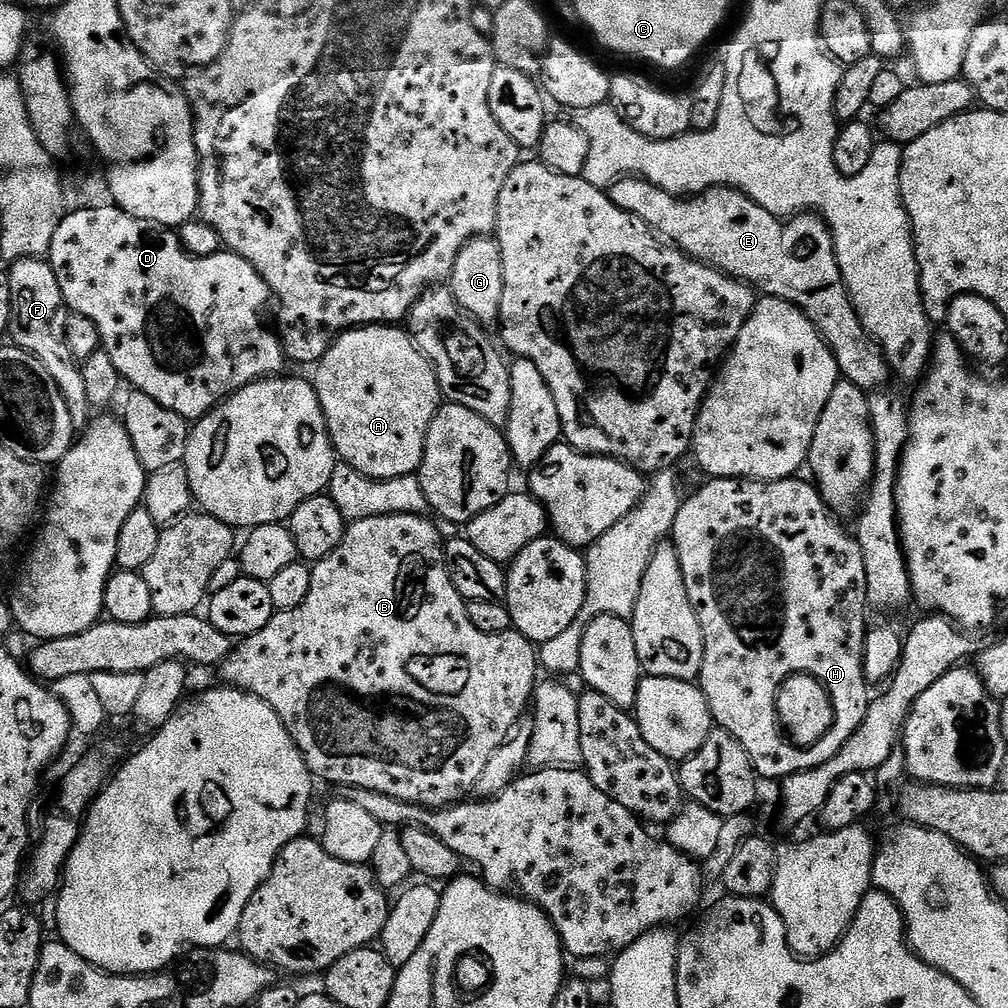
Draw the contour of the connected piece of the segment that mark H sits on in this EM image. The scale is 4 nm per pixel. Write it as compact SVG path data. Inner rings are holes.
M709 479L707 481L709 484L702 485L689 500L687 497L681 503L678 518L674 518L674 526L670 533L670 542L675 546L678 562L682 566L686 594L690 598L690 606L694 606L694 614L702 630L704 653L698 686L704 691L715 727L726 730L744 747L757 777L764 779L765 776L766 779L777 780L777 782L799 772L809 772L811 768L822 766L827 760L834 758L834 754L838 754L838 750L846 746L854 730L858 730L858 726L866 718L866 710L870 703L870 695L868 696L870 681L864 677L864 638L870 627L868 621L870 605L866 590L866 562L862 558L862 546L858 546L855 535L849 529L847 532L840 525L843 523L820 497L820 490L815 483L800 479ZM795 728L800 732L812 733L809 734L808 740L796 740L795 734L792 733Z

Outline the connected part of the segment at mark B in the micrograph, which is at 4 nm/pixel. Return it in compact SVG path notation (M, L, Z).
M390 514L351 521L345 527L340 545L326 554L326 558L311 565L310 594L306 594L302 606L285 612L276 611L266 627L258 630L258 634L243 637L233 647L232 653L219 665L218 672L225 685L241 688L276 711L290 738L294 738L298 750L303 754L308 771L317 781L329 780L335 786L378 790L407 804L433 809L461 803L475 789L482 769L486 762L490 762L490 754L502 746L516 721L525 715L538 683L538 648L515 630L502 634L482 634L482 630L474 627L474 622L470 622L468 617L468 605L464 597L458 594L454 582L450 582L444 561L446 541L436 529L435 523L428 519L427 515Z

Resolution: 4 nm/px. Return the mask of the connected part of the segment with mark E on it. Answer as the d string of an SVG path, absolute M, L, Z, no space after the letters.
M621 176L612 185L610 195L618 207L642 218L642 222L650 225L657 236L679 248L693 260L700 260L719 272L741 280L743 284L751 284L757 293L764 296L777 296L779 300L785 300L799 308L802 314L806 314L808 321L816 327L818 334L834 354L843 379L849 380L854 386L867 393L883 389L887 385L884 383L887 382L888 376L890 377L888 359L884 357L879 344L868 335L868 331L858 318L856 307L848 297L848 287L844 284L842 270L838 266L832 231L819 216L797 214L791 218L781 219L770 214L770 210L758 206L743 192L727 186L710 188L707 192L684 199L654 186L648 180L641 180L639 176Z

